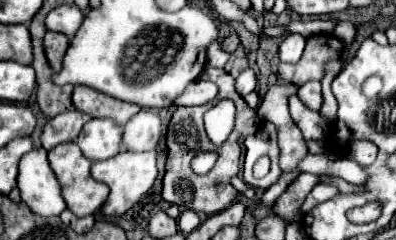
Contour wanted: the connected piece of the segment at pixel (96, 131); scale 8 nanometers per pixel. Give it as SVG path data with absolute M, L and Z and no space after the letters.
M103 117L103 119L91 119L85 123L77 145L89 157L91 161L103 161L121 151L121 137L123 127L115 121Z

